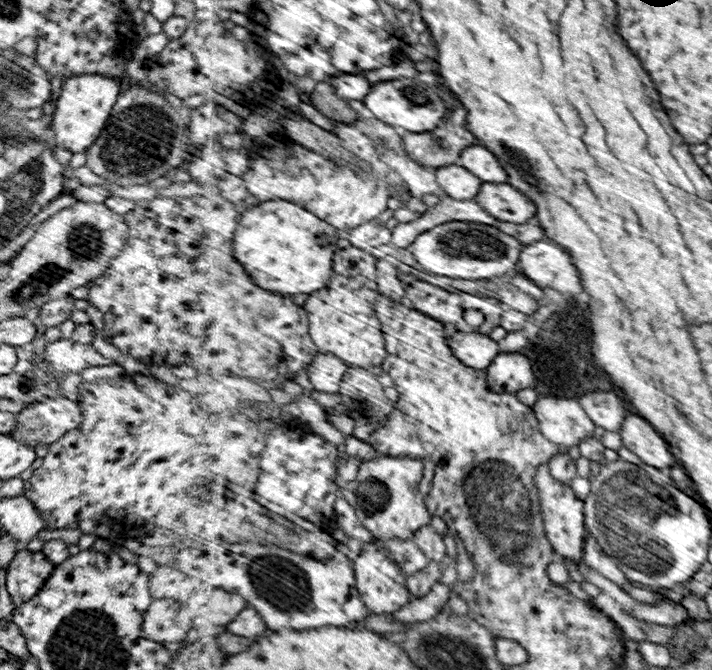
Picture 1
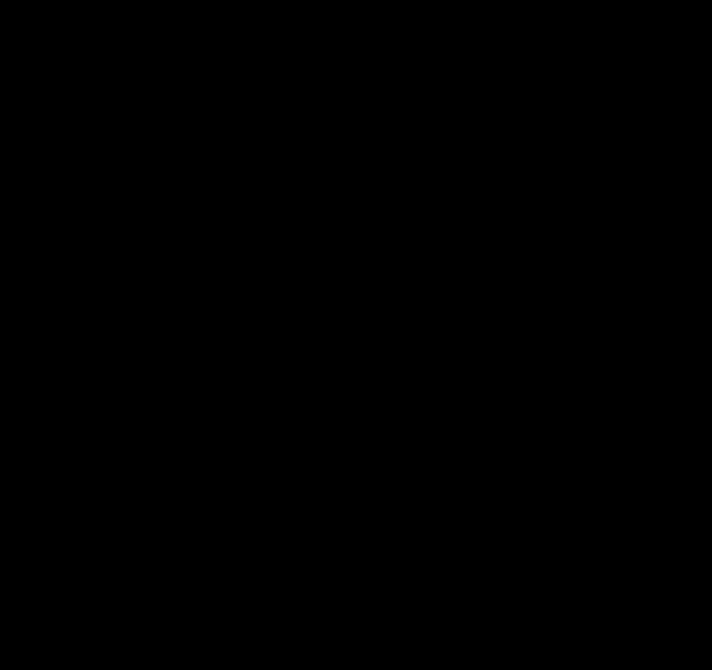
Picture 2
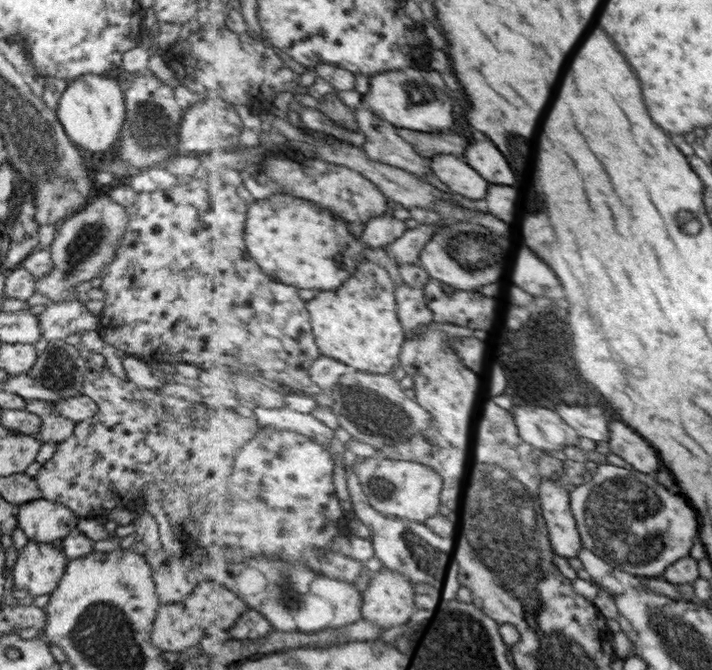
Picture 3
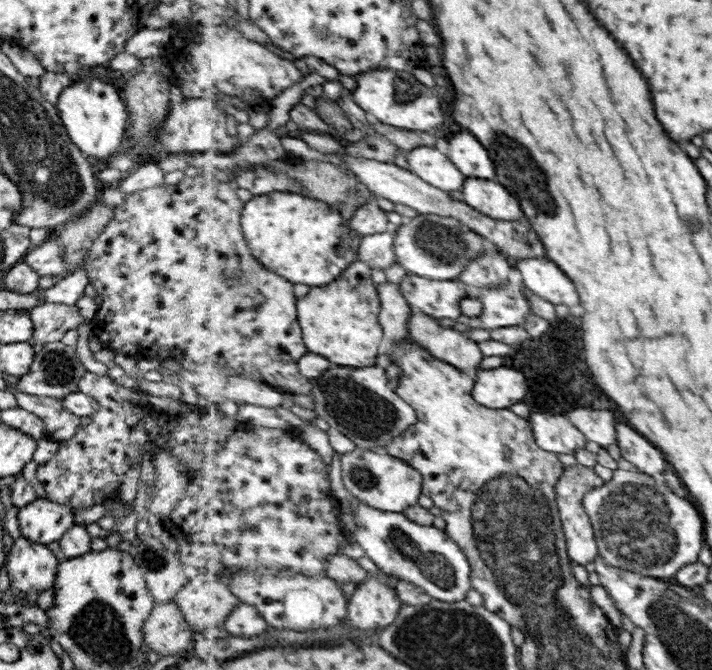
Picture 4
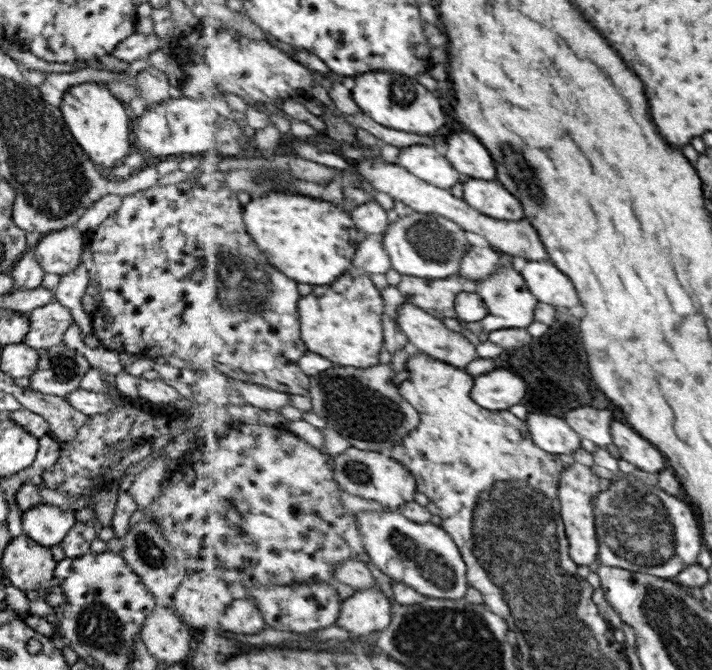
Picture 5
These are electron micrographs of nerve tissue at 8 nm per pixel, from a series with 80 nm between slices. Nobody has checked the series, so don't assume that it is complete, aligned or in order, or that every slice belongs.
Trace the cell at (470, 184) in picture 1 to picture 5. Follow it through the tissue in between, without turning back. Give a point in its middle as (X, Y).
(427, 163)

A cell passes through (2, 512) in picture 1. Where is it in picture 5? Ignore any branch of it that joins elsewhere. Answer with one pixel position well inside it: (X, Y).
(48, 525)

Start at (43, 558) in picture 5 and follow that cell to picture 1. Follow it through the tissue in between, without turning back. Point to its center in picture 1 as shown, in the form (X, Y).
(27, 572)

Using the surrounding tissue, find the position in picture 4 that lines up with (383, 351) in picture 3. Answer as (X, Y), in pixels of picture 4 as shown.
(365, 345)

